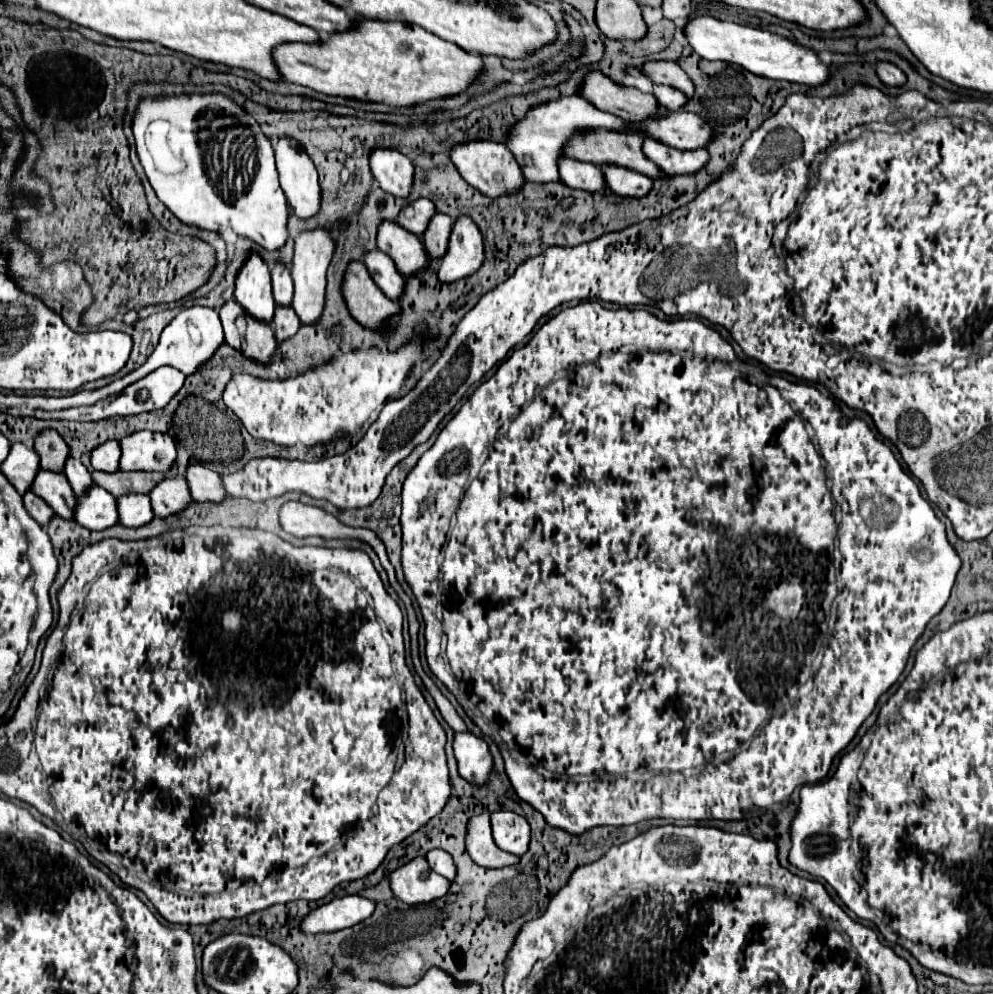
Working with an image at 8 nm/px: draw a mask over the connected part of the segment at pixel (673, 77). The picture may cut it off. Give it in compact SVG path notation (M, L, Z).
M646 62L644 74L654 84L666 84L672 88L682 90L688 98L694 98L694 84L688 74L676 62Z

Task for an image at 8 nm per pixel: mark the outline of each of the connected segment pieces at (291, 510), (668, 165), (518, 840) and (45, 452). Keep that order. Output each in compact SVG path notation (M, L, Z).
M286 502L280 508L280 524L282 528L298 538L308 538L308 536L320 536L324 540L362 540L366 544L370 544L374 548L374 552L380 558L382 568L388 572L390 582L396 582L394 576L394 568L388 562L386 556L386 548L382 544L382 540L366 528L350 528L344 526L340 520L336 520L334 516L330 516L328 512L324 512L322 508L316 506L306 506L300 502Z
M652 138L644 140L644 154L654 164L658 164L666 174L672 174L672 176L692 174L692 172L698 172L698 168L704 168L704 164L708 164L708 152L704 148L676 150Z
M494 812L492 832L494 832L494 842L502 850L516 856L524 856L524 852L528 852L530 826L524 816L514 812Z
M54 430L40 432L38 438L34 440L34 450L40 454L42 470L50 470L50 472L62 472L64 460L68 460L70 456L68 444L64 444L62 436L56 434Z

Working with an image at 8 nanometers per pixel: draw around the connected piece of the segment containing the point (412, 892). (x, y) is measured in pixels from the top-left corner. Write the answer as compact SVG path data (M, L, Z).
M418 856L390 874L390 886L396 898L416 906L430 904L432 900L442 898L448 892L450 882L444 876L430 870L426 858Z

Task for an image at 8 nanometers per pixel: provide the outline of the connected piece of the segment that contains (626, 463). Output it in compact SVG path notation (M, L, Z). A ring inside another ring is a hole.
M580 302L576 306L570 306L562 312L558 312L556 316L552 316L546 324L542 324L542 328L530 338L530 342L520 348L520 350L514 350L512 356L508 360L504 360L498 368L498 372L486 380L484 384L478 386L478 390L470 396L470 400L458 410L458 414L442 428L442 432L438 434L434 446L418 460L418 464L414 466L414 470L408 474L406 482L404 482L404 488L402 488L402 516L400 516L400 526L402 526L402 570L404 570L404 578L408 582L408 586L412 588L416 600L418 600L418 606L420 606L420 612L422 612L422 618L424 618L425 630L424 636L426 640L425 655L430 671L434 676L436 676L453 694L458 688L464 691L467 699L472 703L473 709L468 713L465 711L467 716L480 728L481 732L485 736L489 736L493 740L500 740L498 742L498 748L502 752L502 758L506 760L506 774L516 790L516 794L520 796L520 800L528 802L534 810L538 810L544 820L552 826L552 828L560 828L572 836L582 836L584 832L596 828L596 826L628 826L628 824L636 824L636 822L642 822L642 820L652 820L652 818L668 818L668 820L740 820L744 818L744 812L747 813L752 806L756 808L761 808L763 810L768 810L772 804L776 802L782 802L784 798L788 798L794 788L798 786L804 786L804 784L816 784L820 782L822 778L826 778L828 770L830 770L830 764L834 760L834 756L844 750L850 740L854 738L854 734L858 732L858 728L864 724L864 720L872 714L878 698L900 678L900 674L904 672L904 666L908 662L908 656L910 656L910 650L912 646L916 644L916 640L922 636L926 624L944 608L944 604L948 602L948 596L950 596L950 590L954 586L954 580L956 580L956 574L960 570L960 558L956 554L956 550L950 546L950 542L946 540L946 532L944 532L944 524L936 518L932 506L928 504L928 500L922 498L916 482L902 470L900 462L896 460L896 456L890 452L890 448L876 440L876 436L872 434L872 430L868 428L868 424L860 418L848 418L836 404L832 398L826 398L822 396L816 388L810 388L810 386L804 386L804 384L788 384L786 380L772 380L772 376L764 374L764 372L758 372L754 368L744 368L740 364L740 360L736 358L734 354L734 348L716 332L712 330L710 326L702 324L700 320L690 320L690 318L682 318L682 320L660 320L656 318L654 314L650 314L648 310L628 310L628 308L618 308L618 310L608 310L604 306L600 306L598 302ZM800 414L802 418L806 418L812 428L816 430L816 436L818 436L818 444L820 444L820 454L822 458L826 460L826 472L820 464L820 456L804 428L804 422L800 420ZM482 462L482 470L476 474L476 478L472 482L478 482L478 490L468 490L466 488L466 482L468 482L468 476L470 476L470 468L476 464ZM826 476L834 482L834 486L831 489L831 495L838 503L842 509L842 522L839 526L836 526L834 522L834 514L832 514L832 498L830 498L830 490L826 486ZM464 492L474 492L474 504L468 504L466 506L466 518L462 522L458 522L458 526L454 528L450 540L448 540L448 562L442 562L442 582L440 582L440 590L442 590L444 610L442 610L442 621L436 618L436 604L438 604L438 596L440 596L440 590L438 590L438 556L444 545L450 528L450 520L454 512L458 512L460 504L462 504L462 498L464 498ZM870 502L870 510L866 514L866 504ZM834 538L839 541L839 548L842 550L842 570L840 570L840 582L842 582L842 592L840 592L840 598L838 598L838 622L836 622L836 630L834 630L834 636L830 640L830 644L824 648L828 636L830 636L830 616L832 616L832 604L838 596L838 586L836 586L836 568L832 566L832 552L834 552ZM798 548L804 548L804 560L798 560ZM796 594L804 596L804 614L800 612L798 616L776 616L776 612L780 612L776 608L776 604L780 604L782 600L782 606L792 606L796 604ZM800 648L804 648L804 684L806 680L812 676L812 664L814 664L814 658L820 654L820 650L824 648L824 660L822 660L822 666L820 670L816 672L814 676L814 690L802 700L790 700L790 706L786 710L784 716L776 718L774 716L774 706L776 706L776 700L780 698L780 694L786 694L786 692L794 692L794 682L798 682L798 674L800 674L800 662L798 660L790 660L790 658L800 658ZM750 742L750 748L738 752L734 758L722 762L722 764L716 764L714 762L715 758L722 756L724 752L734 752L738 750L742 744ZM594 774L600 774L600 784L598 780L590 780Z

